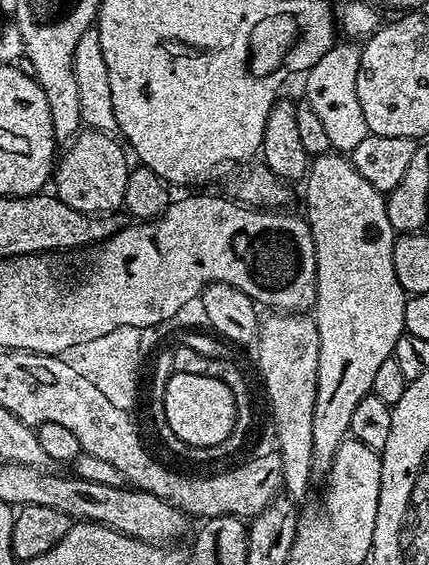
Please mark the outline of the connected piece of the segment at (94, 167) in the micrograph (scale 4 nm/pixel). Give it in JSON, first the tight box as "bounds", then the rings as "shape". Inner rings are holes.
{"bounds":[54,129,129,215],"shape":[[[84,129],[77,135],[74,145],[63,148],[54,167],[54,194],[70,205],[70,209],[78,209],[87,215],[107,215],[119,212],[124,207],[129,156],[121,140],[112,138],[116,137],[107,131]]]}

